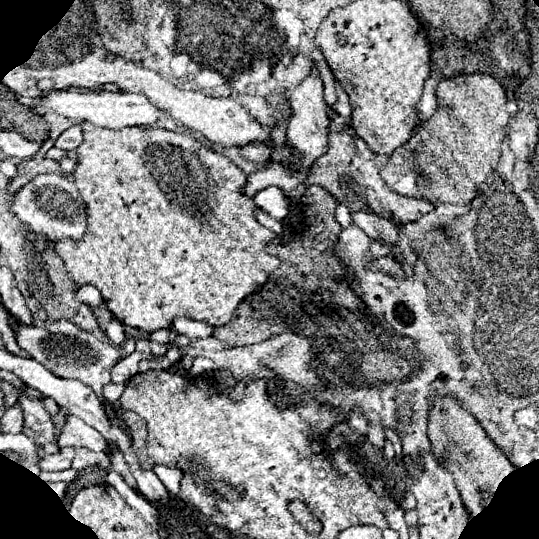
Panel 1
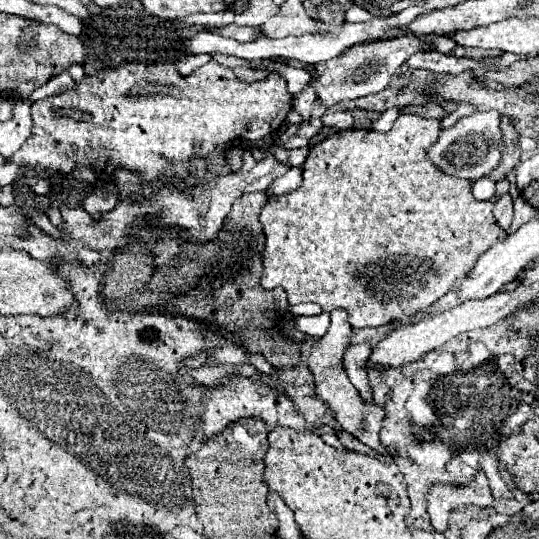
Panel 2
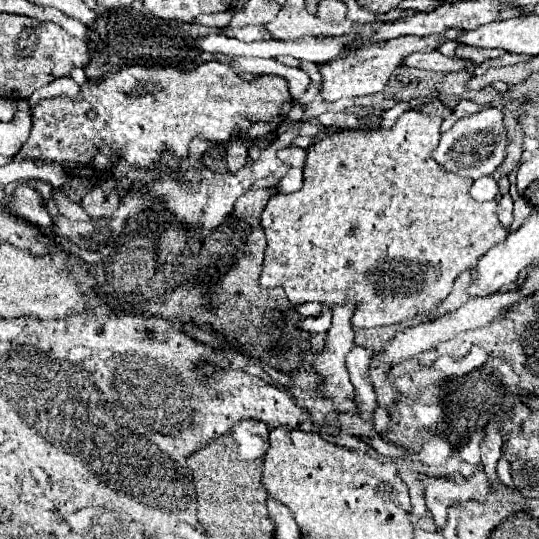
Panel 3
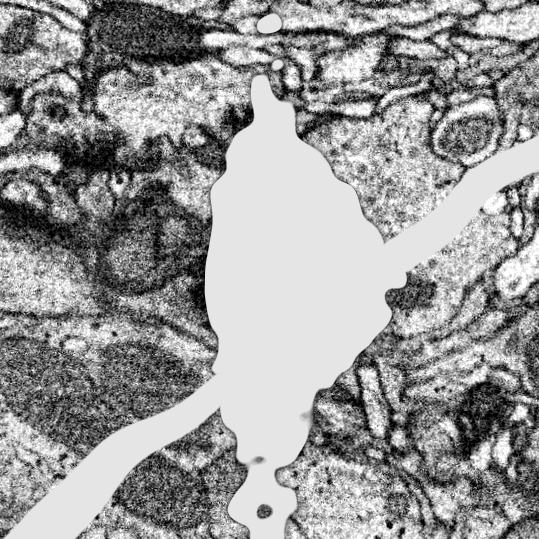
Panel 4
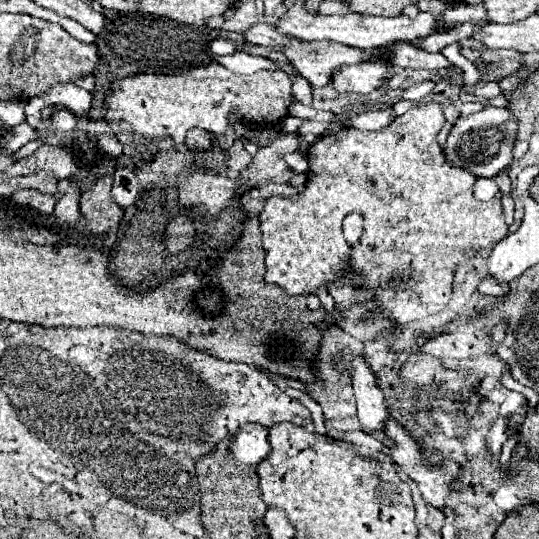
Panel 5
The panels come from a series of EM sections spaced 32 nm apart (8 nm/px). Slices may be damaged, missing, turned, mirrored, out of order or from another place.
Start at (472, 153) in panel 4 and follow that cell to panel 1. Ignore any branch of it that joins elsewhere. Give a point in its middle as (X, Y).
(54, 203)

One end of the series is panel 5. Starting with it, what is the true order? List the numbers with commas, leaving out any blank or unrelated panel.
5, 4, 3, 2, 1

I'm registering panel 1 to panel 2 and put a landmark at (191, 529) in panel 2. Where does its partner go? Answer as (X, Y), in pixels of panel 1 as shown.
(510, 148)

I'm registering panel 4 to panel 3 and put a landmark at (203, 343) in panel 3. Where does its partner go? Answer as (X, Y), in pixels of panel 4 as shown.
(197, 336)

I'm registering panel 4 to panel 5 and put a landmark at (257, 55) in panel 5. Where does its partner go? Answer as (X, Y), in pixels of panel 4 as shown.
(250, 46)

